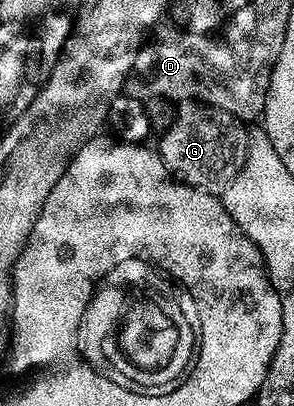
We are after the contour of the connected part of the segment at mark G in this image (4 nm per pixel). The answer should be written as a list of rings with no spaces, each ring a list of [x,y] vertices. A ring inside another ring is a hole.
[[[182,101],[174,111],[174,122],[160,134],[159,152],[169,172],[186,185],[194,185],[204,193],[220,195],[237,178],[249,153],[249,133],[246,126],[233,113],[223,111],[214,105],[204,105],[201,101]]]

